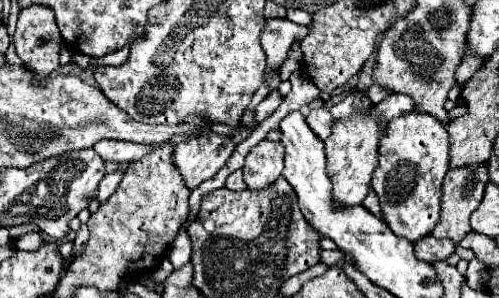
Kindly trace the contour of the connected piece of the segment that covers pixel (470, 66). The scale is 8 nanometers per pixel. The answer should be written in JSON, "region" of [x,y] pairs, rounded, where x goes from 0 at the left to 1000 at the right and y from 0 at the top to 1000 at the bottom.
{"region":[[[942,188],[942,201],[926,201],[926,215],[918,221],[914,235],[914,268],[918,268],[918,289],[926,289],[958,228],[962,228],[962,201],[958,188]]]}

